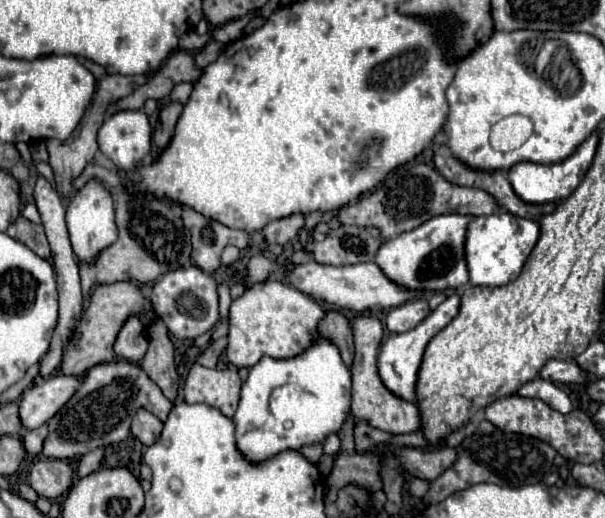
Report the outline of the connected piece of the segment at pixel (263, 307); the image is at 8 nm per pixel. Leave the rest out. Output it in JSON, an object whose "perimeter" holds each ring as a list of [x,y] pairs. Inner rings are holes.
{"perimeter":[[[266,281],[266,285],[254,285],[254,289],[246,289],[242,297],[234,299],[230,305],[230,333],[228,333],[228,347],[226,357],[236,367],[254,367],[262,357],[272,359],[290,359],[304,353],[310,345],[314,345],[318,323],[326,315],[326,309],[320,307],[312,297],[298,293],[290,285],[282,281]]]}

